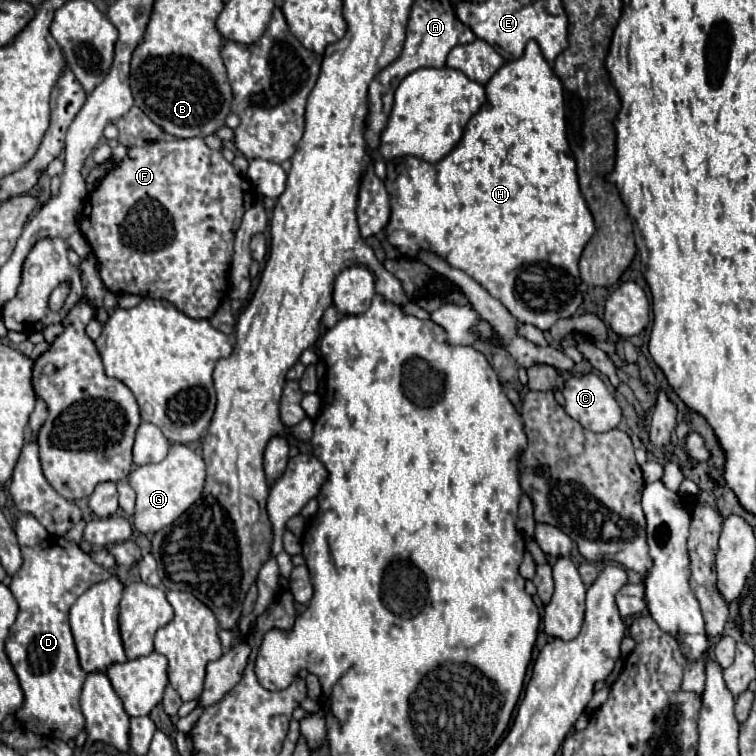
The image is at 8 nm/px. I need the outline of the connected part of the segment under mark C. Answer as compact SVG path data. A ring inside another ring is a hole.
M571 376L561 392L565 396L565 412L583 428L609 432L621 422L621 408L599 376Z

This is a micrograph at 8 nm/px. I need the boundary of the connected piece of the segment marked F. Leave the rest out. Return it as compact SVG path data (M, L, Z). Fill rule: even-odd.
M203 138L157 140L157 142L141 146L141 148L129 148L129 154L125 156L125 160L119 162L111 172L107 172L107 176L101 180L101 184L89 194L79 226L81 226L83 236L87 238L93 254L99 260L103 284L111 292L115 292L115 294L149 296L149 298L157 298L157 300L169 300L171 304L181 308L181 312L185 312L187 316L211 318L213 312L217 310L221 298L227 292L227 286L229 286L229 266L231 266L231 258L233 258L233 238L235 238L235 232L237 232L237 228L241 224L241 216L245 212L245 204L251 204L251 200L253 200L251 184L235 172L233 164L227 162L219 150L211 150L203 142Z

